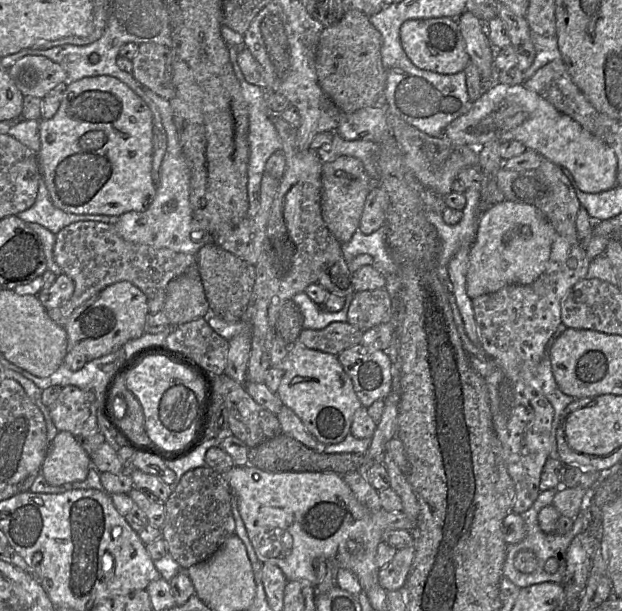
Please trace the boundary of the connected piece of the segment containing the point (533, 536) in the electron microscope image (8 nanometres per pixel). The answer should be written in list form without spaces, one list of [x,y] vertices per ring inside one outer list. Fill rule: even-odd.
[[[557,488],[548,489],[539,492],[539,495],[533,505],[521,513],[525,525],[526,525],[526,536],[522,541],[515,544],[508,544],[506,551],[506,559],[503,566],[503,576],[513,582],[519,588],[527,587],[532,584],[541,583],[545,581],[551,581],[555,583],[561,583],[565,573],[565,560],[564,555],[569,546],[571,540],[580,532],[589,529],[595,521],[592,511],[588,507],[582,508],[578,515],[574,518],[572,528],[563,534],[555,533],[544,533],[539,527],[537,521],[537,515],[541,508],[552,505],[553,497],[556,493]],[[530,550],[534,552],[537,559],[537,568],[531,573],[522,573],[518,571],[514,566],[514,558],[518,551]]]

